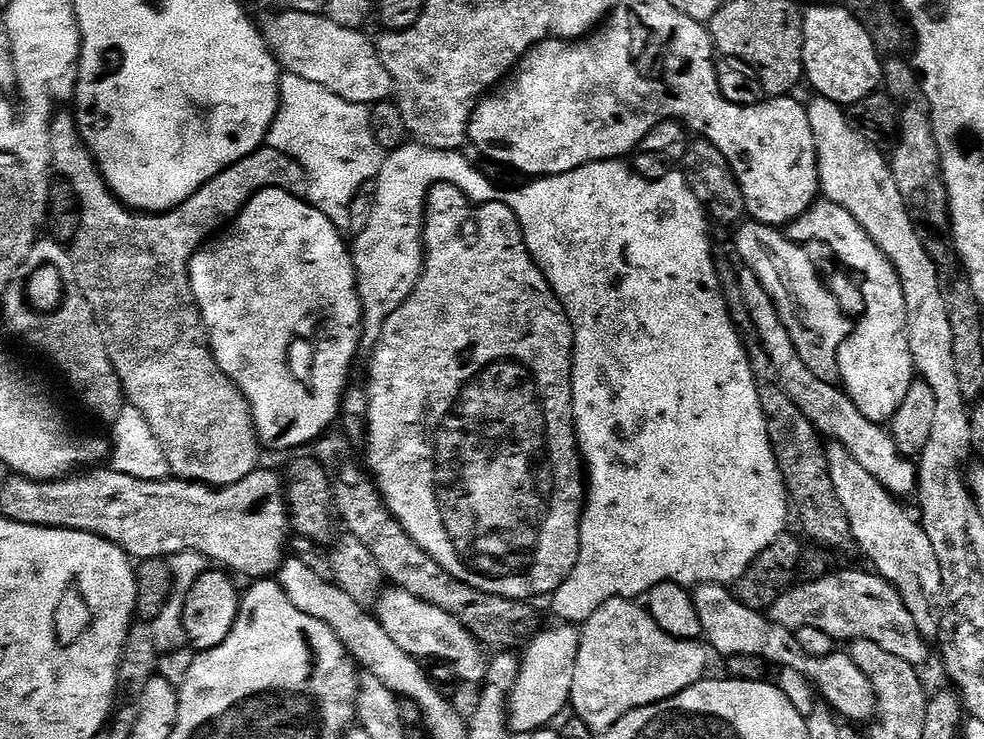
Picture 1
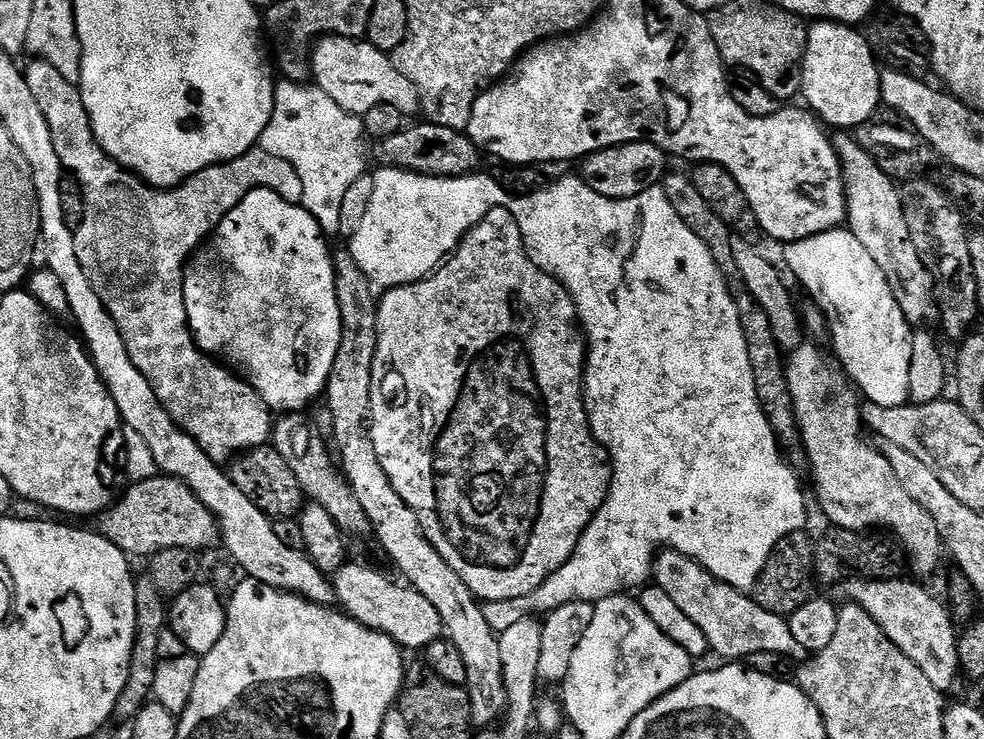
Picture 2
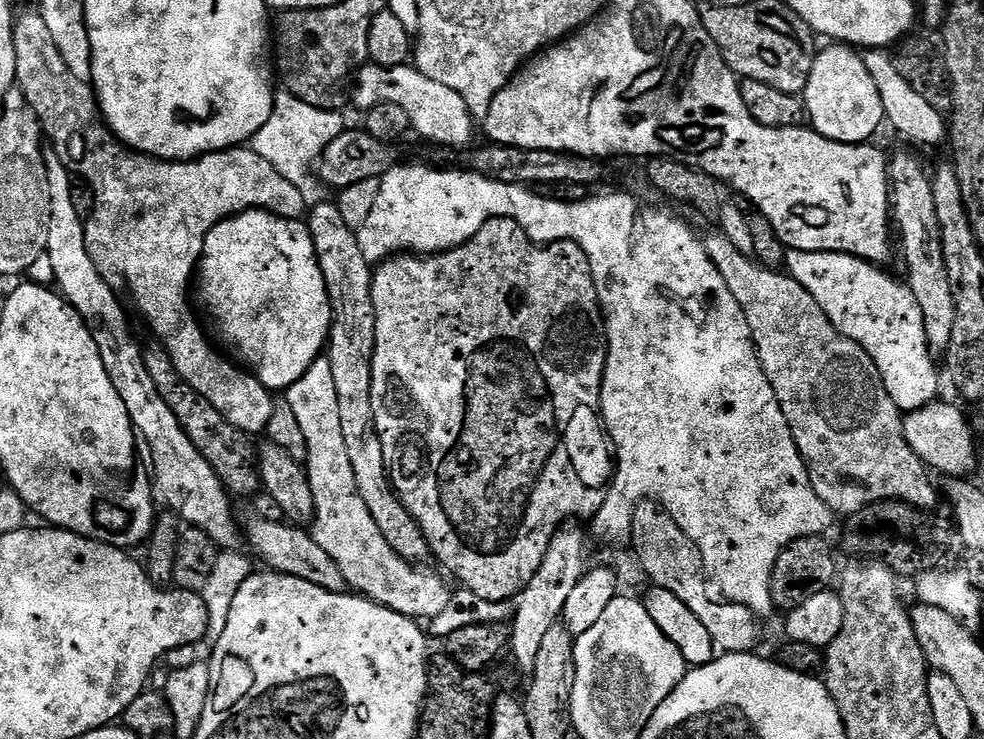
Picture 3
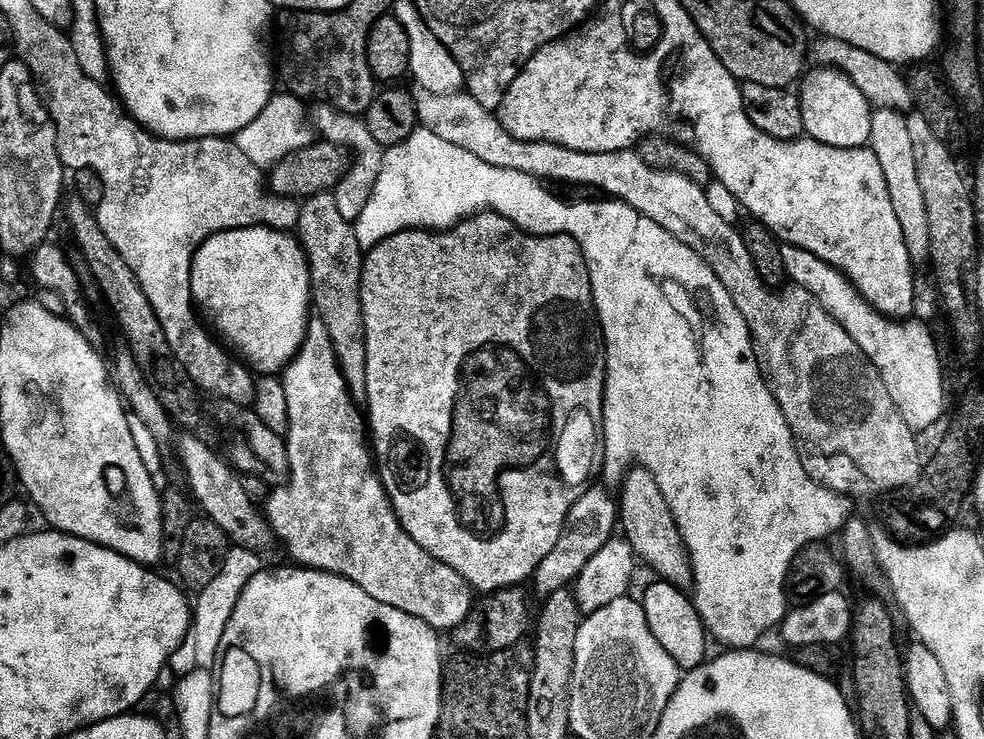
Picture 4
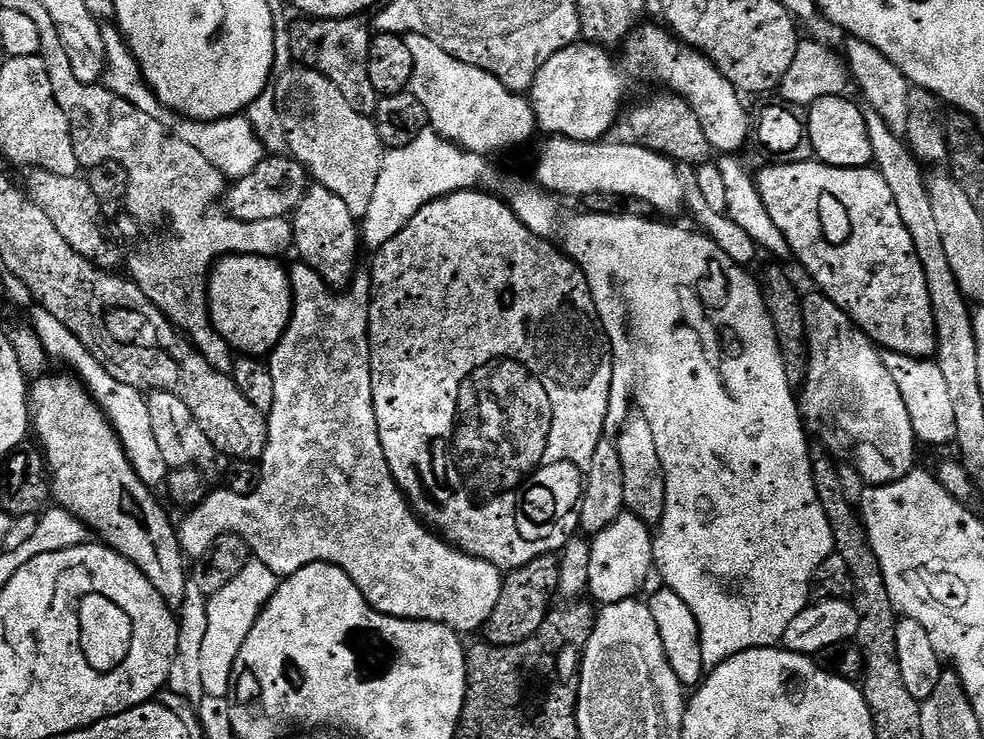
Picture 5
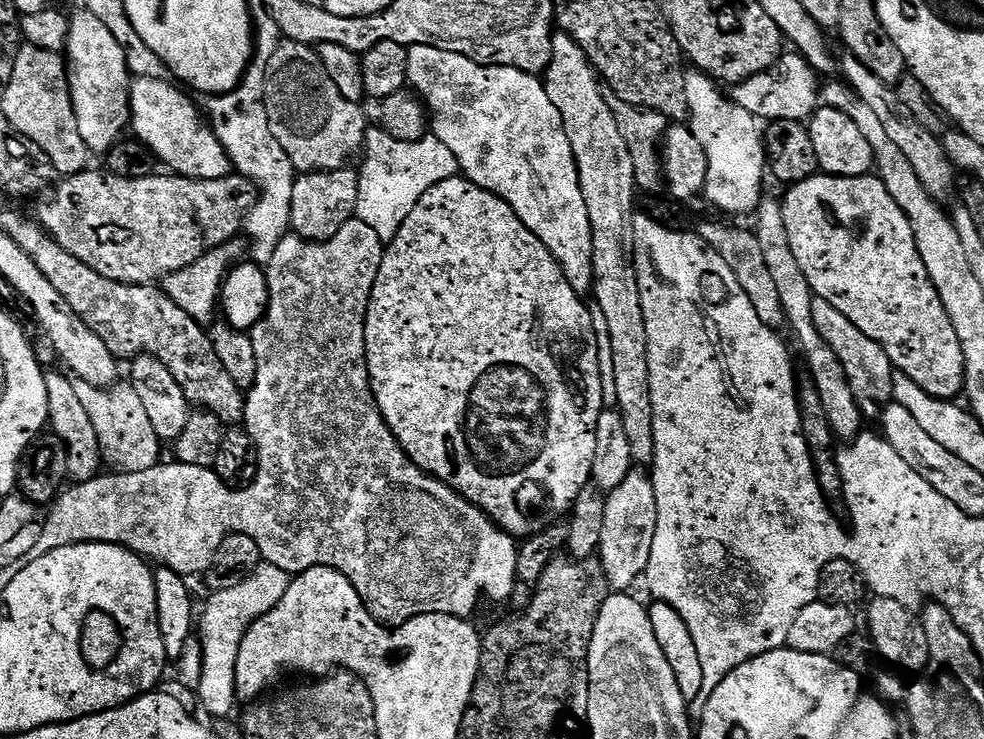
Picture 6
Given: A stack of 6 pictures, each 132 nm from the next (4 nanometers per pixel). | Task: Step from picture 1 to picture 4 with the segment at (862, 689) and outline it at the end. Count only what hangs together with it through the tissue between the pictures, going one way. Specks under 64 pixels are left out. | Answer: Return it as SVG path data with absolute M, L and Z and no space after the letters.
M633 467L624 477L620 490L618 524L622 529L623 539L635 550L637 561L644 563L645 560L660 575L657 577L661 581L677 586L689 585L692 581L692 563L674 514L670 514L670 506L666 498L662 498L656 476L650 474L646 468Z

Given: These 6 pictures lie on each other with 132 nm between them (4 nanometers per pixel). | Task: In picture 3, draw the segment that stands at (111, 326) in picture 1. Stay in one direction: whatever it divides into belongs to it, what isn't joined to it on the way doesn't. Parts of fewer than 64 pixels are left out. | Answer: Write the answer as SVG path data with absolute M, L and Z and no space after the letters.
M39 11L16 16L14 54L18 54L17 85L39 118L51 151L58 154L69 173L86 180L94 190L96 201L84 225L84 245L98 274L109 282L124 280L137 310L160 339L157 340L159 347L164 348L172 359L174 370L187 384L194 386L194 390L198 390L198 394L202 394L202 398L206 398L206 402L210 402L210 406L214 406L230 426L249 434L263 433L275 408L273 393L262 386L258 377L237 366L227 355L219 356L208 345L199 322L192 317L188 292L190 296L190 281L200 263L204 236L210 234L214 226L249 210L273 212L287 220L299 220L306 212L306 197L302 190L298 190L294 182L286 182L286 178L282 178L282 174L278 174L278 170L274 170L274 166L270 166L270 162L266 162L266 158L259 156L251 146L224 148L221 152L208 152L195 160L159 160L134 154L131 148L117 140L111 128L105 126L91 83L74 78L70 66L62 62L62 54L58 54L58 46L54 46L54 38L50 38L50 30L46 30L46 22Z

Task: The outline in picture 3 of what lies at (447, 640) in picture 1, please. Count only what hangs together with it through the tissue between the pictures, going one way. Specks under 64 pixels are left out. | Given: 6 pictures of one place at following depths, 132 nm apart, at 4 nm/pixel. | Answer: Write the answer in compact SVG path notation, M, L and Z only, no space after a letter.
M252 518L248 528L246 524L246 544L256 551L255 559L261 560L261 565L267 566L273 572L281 572L294 578L302 578L302 582L314 582L314 586L322 586L322 590L343 592L346 585L342 578L342 570L318 542L312 540L311 531L300 526L293 526L285 522L266 522L259 518Z

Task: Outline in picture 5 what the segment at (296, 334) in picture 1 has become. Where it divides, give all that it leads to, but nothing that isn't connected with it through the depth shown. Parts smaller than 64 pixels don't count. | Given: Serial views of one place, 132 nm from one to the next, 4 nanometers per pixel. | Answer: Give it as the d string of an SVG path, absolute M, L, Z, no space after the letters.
M228 254L215 261L208 277L212 325L237 353L260 358L271 353L292 317L292 284L286 268L271 256Z

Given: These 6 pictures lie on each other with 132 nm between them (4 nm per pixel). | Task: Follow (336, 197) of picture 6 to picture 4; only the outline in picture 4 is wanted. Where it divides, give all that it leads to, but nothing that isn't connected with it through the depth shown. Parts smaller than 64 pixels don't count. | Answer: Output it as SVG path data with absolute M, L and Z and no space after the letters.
M332 192L312 196L300 204L300 221L295 231L308 257L315 315L330 330L334 354L348 383L353 400L368 399L366 390L366 326L362 314L360 283L364 269L365 249L360 247L353 221L342 218Z

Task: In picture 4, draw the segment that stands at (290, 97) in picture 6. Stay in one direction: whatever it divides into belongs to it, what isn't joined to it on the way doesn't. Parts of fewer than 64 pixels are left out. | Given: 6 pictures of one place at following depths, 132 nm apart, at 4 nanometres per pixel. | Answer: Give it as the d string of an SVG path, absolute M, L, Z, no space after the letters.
M327 102L317 103L316 109L311 109L310 124L317 133L320 132L325 141L337 146L343 146L349 153L356 155L356 161L347 165L345 174L334 189L334 195L338 202L338 211L342 218L355 221L366 210L366 202L370 202L370 194L374 194L374 186L378 182L378 174L382 174L382 162L384 161L385 149L374 142L374 134L370 134L367 123L359 116L347 116L339 112Z

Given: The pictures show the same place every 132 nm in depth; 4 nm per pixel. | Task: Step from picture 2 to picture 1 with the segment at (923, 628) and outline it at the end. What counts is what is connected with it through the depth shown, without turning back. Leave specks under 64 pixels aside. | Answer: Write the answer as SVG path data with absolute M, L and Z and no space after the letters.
M875 571L839 572L797 583L774 601L770 615L783 628L817 628L830 634L833 641L869 640L890 654L898 654L902 662L923 666L928 660L929 641L924 639L914 622L914 614L906 610L906 602L894 585Z

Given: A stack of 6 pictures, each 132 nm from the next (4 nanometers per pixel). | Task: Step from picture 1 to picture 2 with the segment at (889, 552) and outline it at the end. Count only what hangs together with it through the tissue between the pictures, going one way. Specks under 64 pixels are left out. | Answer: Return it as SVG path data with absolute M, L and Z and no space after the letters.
M812 342L791 349L786 360L786 375L792 409L800 427L800 440L808 455L808 468L816 483L820 508L828 515L827 523L855 532L889 528L893 532L889 533L911 561L911 571L913 568L917 577L934 575L940 564L940 552L942 556L942 541L934 518L906 494L906 486L898 482L894 466L890 466L879 447L871 444L873 441L866 435L862 396L857 386L839 363L830 359L827 351L824 353L808 343Z

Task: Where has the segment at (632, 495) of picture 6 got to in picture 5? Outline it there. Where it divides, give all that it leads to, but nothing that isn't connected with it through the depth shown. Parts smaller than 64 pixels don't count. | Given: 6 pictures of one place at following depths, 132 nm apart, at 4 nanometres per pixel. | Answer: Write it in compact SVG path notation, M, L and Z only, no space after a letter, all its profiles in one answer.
M627 510L621 512L618 518L614 518L610 526L595 533L590 540L592 549L587 595L593 596L591 599L600 606L633 599L637 595L636 591L643 586L648 571L650 573L653 571L653 539L649 525L643 524L635 514Z

